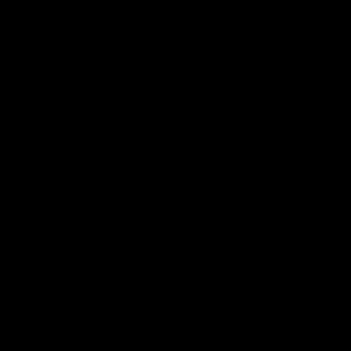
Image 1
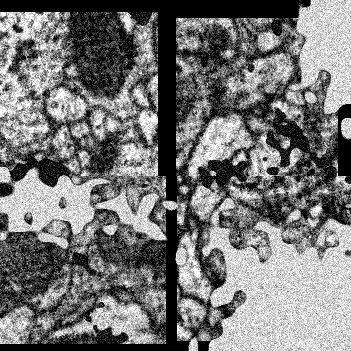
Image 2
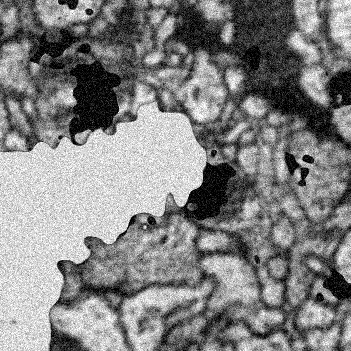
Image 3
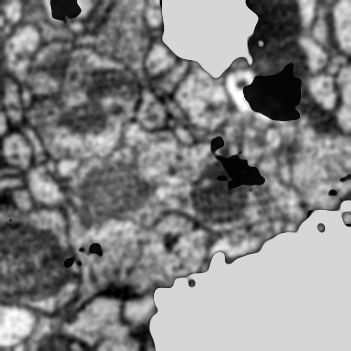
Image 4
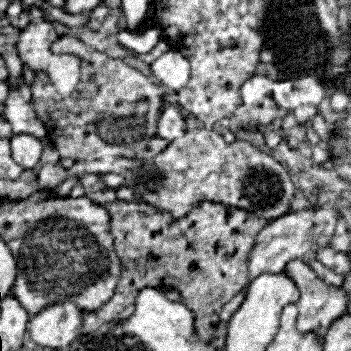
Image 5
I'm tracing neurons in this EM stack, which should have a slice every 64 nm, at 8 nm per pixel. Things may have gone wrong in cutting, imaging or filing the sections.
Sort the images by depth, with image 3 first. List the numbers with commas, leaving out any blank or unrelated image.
3, 4, 5, 2

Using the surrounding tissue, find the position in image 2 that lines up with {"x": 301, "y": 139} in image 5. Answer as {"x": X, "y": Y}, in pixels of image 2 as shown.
{"x": 69, "y": 159}

